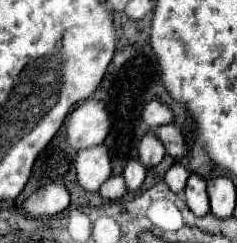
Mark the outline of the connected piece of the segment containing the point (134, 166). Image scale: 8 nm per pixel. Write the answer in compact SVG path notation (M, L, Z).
M130 161L124 169L124 183L126 183L126 189L128 193L134 193L140 189L140 185L144 183L144 177L146 177L146 169L140 161Z

